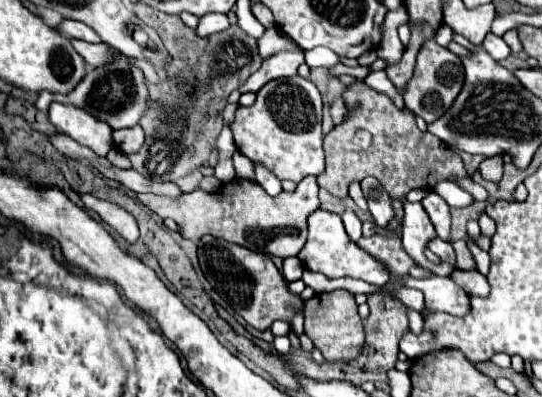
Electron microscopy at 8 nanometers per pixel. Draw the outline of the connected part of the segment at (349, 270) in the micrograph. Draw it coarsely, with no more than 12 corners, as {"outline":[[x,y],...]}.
{"outline":[[309,215],[297,257],[329,279],[393,281],[389,267],[359,249],[341,217]]}

